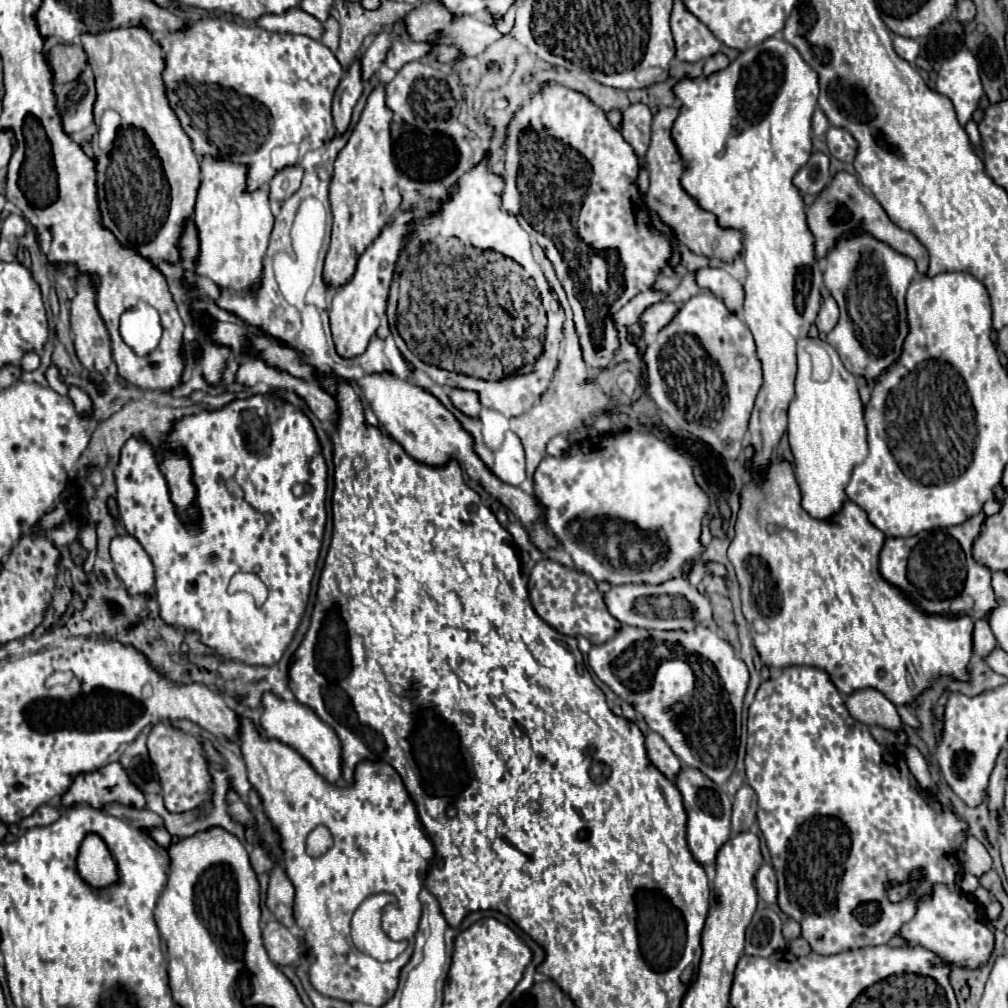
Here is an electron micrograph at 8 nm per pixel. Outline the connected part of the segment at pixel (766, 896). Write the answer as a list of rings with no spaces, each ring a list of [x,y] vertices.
[[[763,864],[757,872],[757,878],[755,878],[755,884],[757,884],[757,892],[759,896],[767,902],[767,904],[773,904],[777,902],[777,880],[775,880],[775,872],[771,866]]]

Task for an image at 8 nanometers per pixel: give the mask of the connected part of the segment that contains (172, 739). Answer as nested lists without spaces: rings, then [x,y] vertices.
[[[159,722],[153,726],[153,730],[149,734],[147,748],[149,748],[149,756],[157,768],[159,780],[161,780],[167,810],[183,812],[183,810],[193,810],[193,808],[201,806],[203,802],[207,802],[207,794],[209,794],[207,790],[211,784],[211,776],[207,772],[207,762],[203,756],[201,742],[193,734],[175,730],[175,728]]]

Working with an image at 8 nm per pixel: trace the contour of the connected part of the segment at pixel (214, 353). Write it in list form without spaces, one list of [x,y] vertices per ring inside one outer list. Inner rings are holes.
[[[209,344],[203,350],[203,356],[201,356],[201,366],[203,366],[203,376],[209,384],[219,384],[221,382],[221,374],[223,374],[223,368],[225,368],[225,362],[229,358],[229,348],[221,348],[221,346],[215,346],[215,344]]]

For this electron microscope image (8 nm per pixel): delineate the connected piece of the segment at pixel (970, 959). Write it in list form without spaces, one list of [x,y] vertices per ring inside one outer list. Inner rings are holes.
[[[933,884],[931,894],[923,894],[917,900],[917,914],[911,922],[901,926],[899,936],[909,946],[923,946],[931,950],[945,964],[967,970],[979,970],[989,962],[995,948],[995,930],[985,924],[983,916],[985,908],[977,902],[973,894],[965,894],[963,890],[959,890],[959,886]]]

